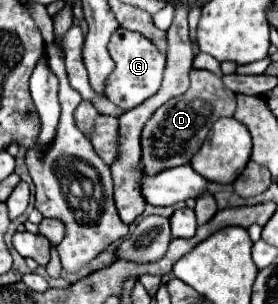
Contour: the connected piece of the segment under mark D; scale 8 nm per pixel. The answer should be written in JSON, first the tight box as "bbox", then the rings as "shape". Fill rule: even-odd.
{"bbox":[142,68,236,176],"shape":[[[194,68],[190,72],[190,88],[182,96],[176,96],[168,104],[160,106],[142,130],[142,162],[146,166],[146,174],[152,176],[170,166],[190,164],[192,156],[200,150],[204,138],[208,136],[212,122],[232,116],[234,110],[236,94],[230,92],[216,74]]]}

